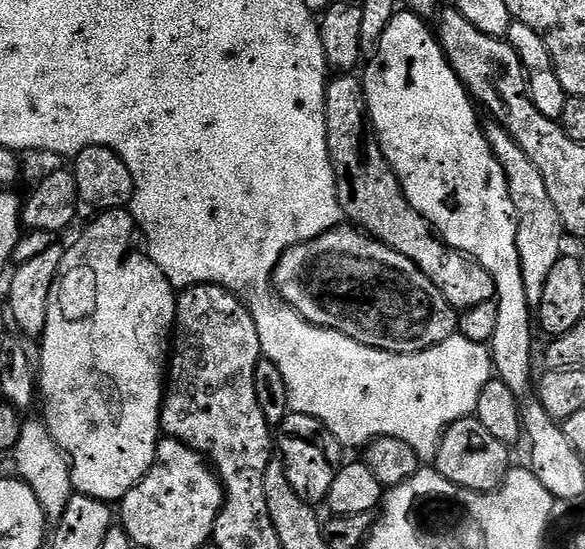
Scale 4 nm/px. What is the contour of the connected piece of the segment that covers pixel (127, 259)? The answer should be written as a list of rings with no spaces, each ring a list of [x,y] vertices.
[[[131,211],[101,212],[89,224],[92,225],[72,245],[67,245],[60,274],[56,277],[55,286],[52,287],[44,335],[39,341],[41,344],[40,360],[38,356],[38,392],[43,400],[45,396],[43,423],[47,424],[48,429],[52,432],[52,437],[56,439],[56,444],[63,450],[72,465],[73,489],[82,496],[119,502],[124,499],[126,494],[130,494],[130,490],[134,490],[140,485],[142,478],[147,472],[152,471],[152,466],[156,462],[156,445],[162,439],[160,410],[164,407],[166,365],[170,360],[170,345],[174,340],[178,292],[151,256],[141,251],[142,244],[138,239],[136,219],[133,218]]]

